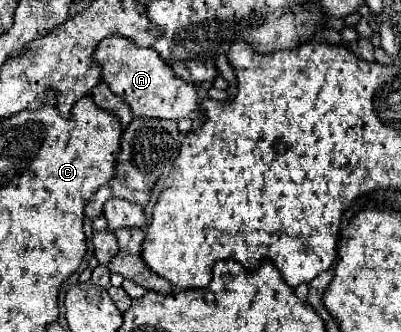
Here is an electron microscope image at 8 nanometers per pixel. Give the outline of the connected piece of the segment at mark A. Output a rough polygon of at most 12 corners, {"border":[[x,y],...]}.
{"border":[[132,39],[100,41],[102,81],[136,117],[204,119],[198,89]]}

